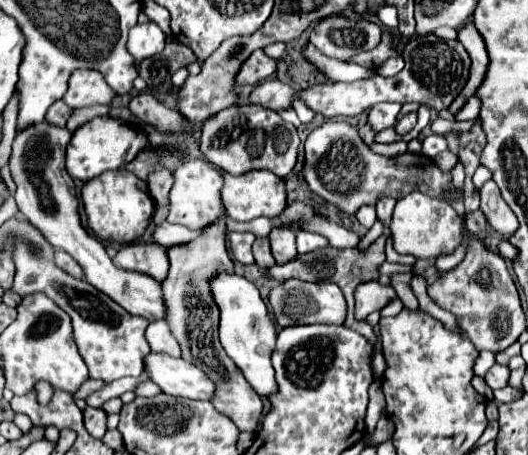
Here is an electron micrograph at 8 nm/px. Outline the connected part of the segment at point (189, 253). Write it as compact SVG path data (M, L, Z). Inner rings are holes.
M223 215L205 229L201 229L201 235L195 237L193 241L173 245L167 249L169 275L161 283L167 317L165 321L181 347L181 357L203 369L211 377L211 381L215 381L219 389L219 393L215 393L215 401L211 401L215 409L227 415L237 425L239 431L255 433L263 415L263 401L247 383L241 369L227 357L219 343L219 307L213 301L211 293L213 277L217 277L219 273L235 273L225 243L225 221L227 217Z

